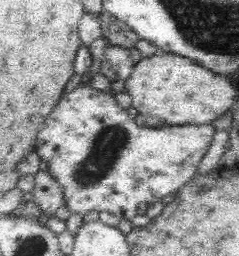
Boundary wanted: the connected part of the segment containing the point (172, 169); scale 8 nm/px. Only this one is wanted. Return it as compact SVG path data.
M92 83L78 85L72 93L66 93L60 103L54 107L54 113L44 121L44 125L38 131L36 141L36 155L42 157L42 161L48 163L50 175L58 179L58 183L64 187L68 209L80 215L86 215L88 211L96 209L110 211L118 215L120 219L132 221L136 215L146 215L146 209L154 203L158 203L162 197L174 193L180 189L186 181L190 181L198 173L198 165L202 157L208 153L214 133L218 131L214 123L190 123L190 125L168 125L150 129L140 127L136 121L128 115L126 109L122 109L116 99L116 93L112 91L98 91L92 87Z

